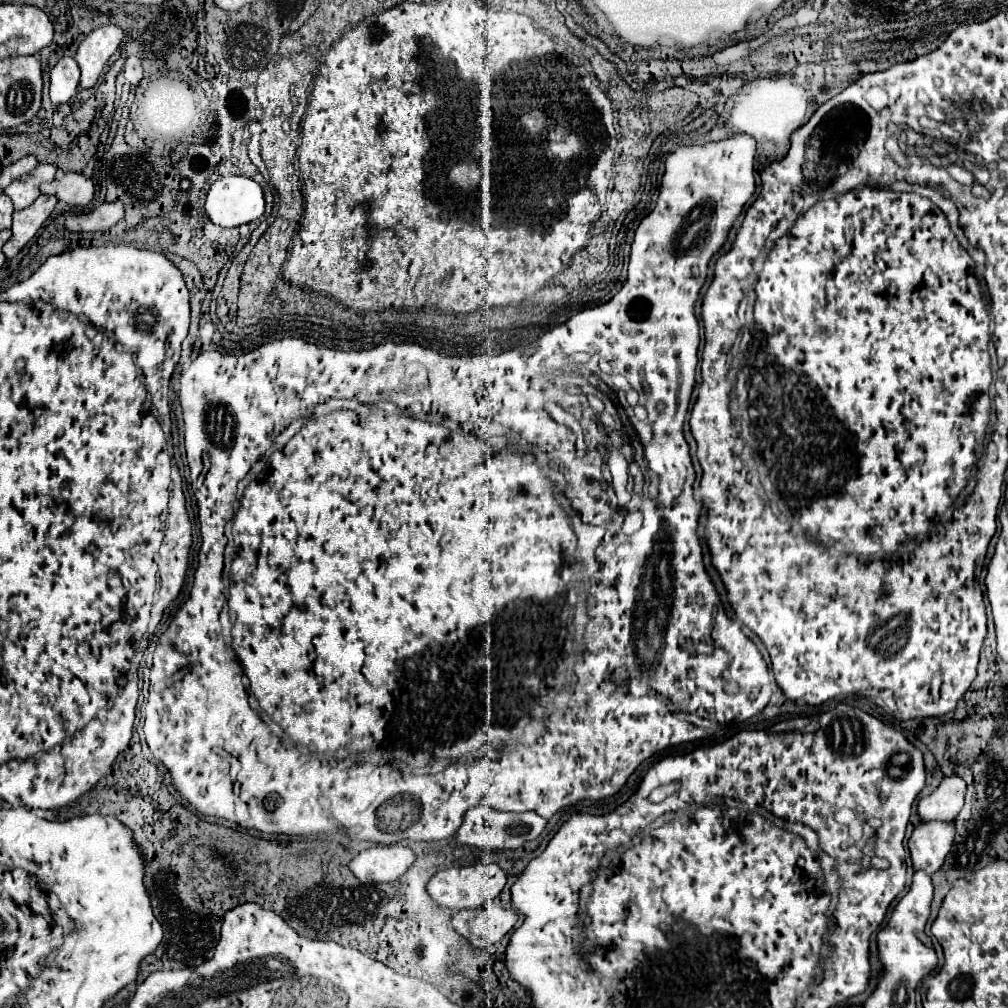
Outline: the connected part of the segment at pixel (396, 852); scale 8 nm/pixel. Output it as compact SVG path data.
M376 845L360 851L350 861L350 869L362 883L386 883L406 873L414 859L416 855L408 845Z

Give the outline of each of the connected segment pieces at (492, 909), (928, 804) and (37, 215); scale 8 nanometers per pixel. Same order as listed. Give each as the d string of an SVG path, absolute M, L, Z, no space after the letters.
M488 901L480 909L460 909L452 917L452 927L476 949L498 943L518 921L518 911L504 909L496 901Z
M958 775L944 777L936 791L918 801L918 813L922 819L956 819L964 805L966 783Z
M40 195L30 207L14 211L14 215L12 215L12 237L2 247L2 251L8 259L12 259L36 235L36 231L42 227L46 217L52 213L56 203L58 203L56 197Z

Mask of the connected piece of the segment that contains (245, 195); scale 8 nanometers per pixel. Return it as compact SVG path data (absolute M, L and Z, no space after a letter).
M226 175L208 189L204 211L218 227L240 227L262 217L264 191L254 179Z

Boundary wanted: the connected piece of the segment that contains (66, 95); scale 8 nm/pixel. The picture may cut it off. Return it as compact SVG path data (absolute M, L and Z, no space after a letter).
M62 57L50 71L50 101L54 107L70 101L78 91L80 69L72 57Z

